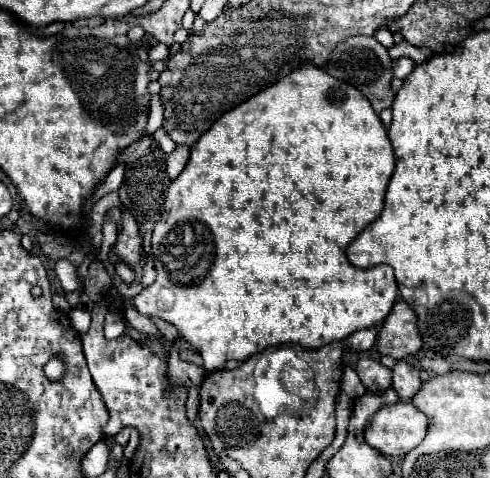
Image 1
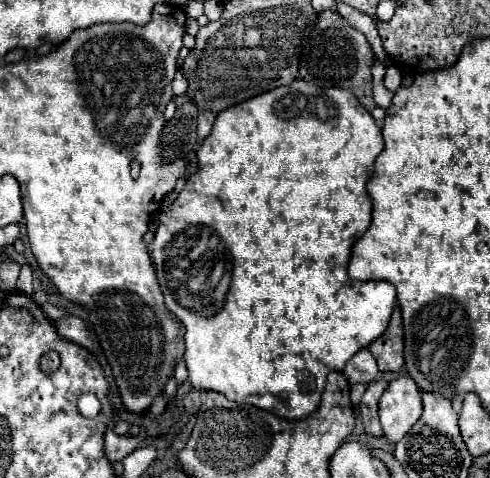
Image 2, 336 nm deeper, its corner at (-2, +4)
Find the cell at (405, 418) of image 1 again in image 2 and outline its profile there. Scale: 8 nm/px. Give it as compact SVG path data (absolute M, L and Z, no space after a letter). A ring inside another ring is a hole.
M413 378L391 380L379 402L379 418L387 442L397 444L421 418L421 392Z

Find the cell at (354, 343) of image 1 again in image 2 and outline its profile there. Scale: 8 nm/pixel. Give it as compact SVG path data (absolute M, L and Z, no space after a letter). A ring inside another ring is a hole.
M363 348L347 362L343 374L347 376L347 380L351 384L359 384L359 382L369 384L369 382L373 382L377 378L379 370L377 370L377 362L375 362L373 354L367 348Z

